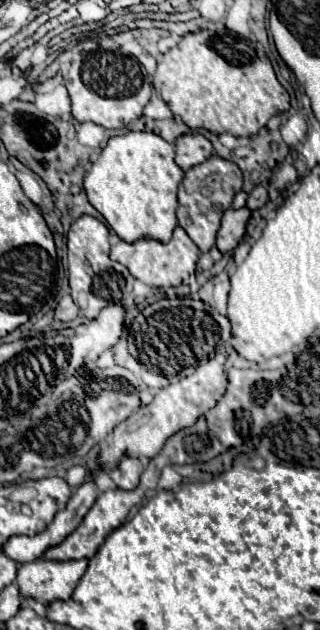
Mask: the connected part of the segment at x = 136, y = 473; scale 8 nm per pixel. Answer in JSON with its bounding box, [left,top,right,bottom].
[110,454,144,490]

